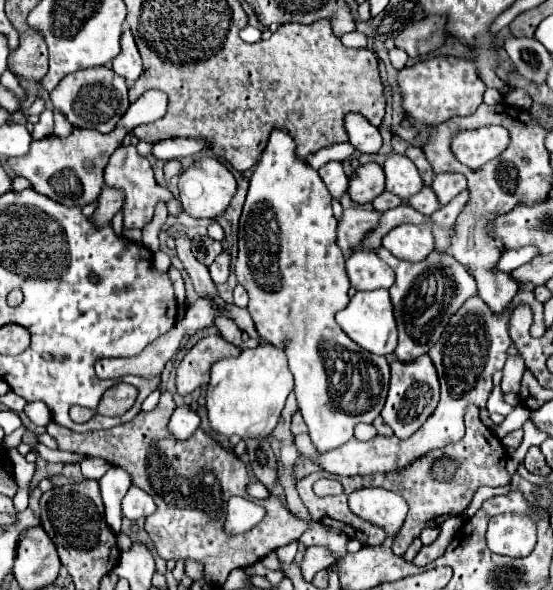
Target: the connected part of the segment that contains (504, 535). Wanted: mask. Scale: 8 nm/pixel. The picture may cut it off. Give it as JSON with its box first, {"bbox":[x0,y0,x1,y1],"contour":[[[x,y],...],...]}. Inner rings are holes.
{"bbox":[488,514,536,558],"contour":[[[500,514],[488,524],[488,532],[502,540],[488,540],[488,548],[496,554],[512,558],[528,556],[536,544],[536,526],[522,514]]]}

